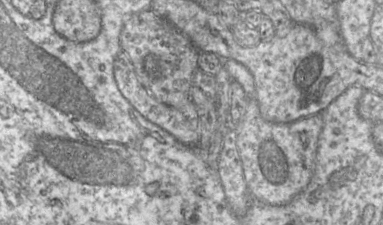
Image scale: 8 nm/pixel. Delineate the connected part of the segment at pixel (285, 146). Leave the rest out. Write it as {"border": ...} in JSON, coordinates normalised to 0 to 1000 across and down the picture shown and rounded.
{"border":[[[648,436],[640,507],[614,587],[637,787],[661,884],[702,916],[742,916],[807,827],[828,733],[841,569],[838,502],[762,547],[705,547],[681,516],[668,440]]]}

